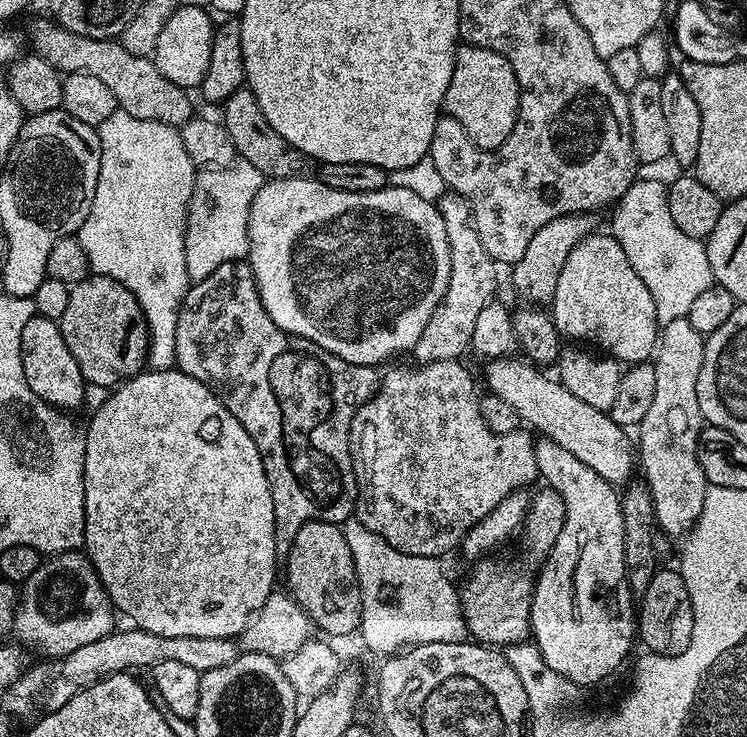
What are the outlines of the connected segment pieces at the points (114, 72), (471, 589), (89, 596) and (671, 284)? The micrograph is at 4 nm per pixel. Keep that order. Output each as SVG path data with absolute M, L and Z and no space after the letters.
M45 16L28 24L28 36L32 39L31 51L50 62L50 66L54 66L61 74L73 72L99 78L110 89L110 94L114 94L117 109L126 114L134 114L134 118L146 118L146 122L162 122L173 126L185 124L192 119L194 109L188 101L189 93L174 86L170 78L163 76L155 59L130 54L130 50L123 48L116 38L99 40L74 34L74 30L66 30L55 19Z
M540 487L535 489L536 493L531 493L524 527L518 533L520 560L507 564L504 560L481 558L471 565L472 573L469 574L464 588L462 584L459 589L460 613L464 615L468 636L485 646L523 644L529 639L534 581L540 565L558 542L558 534L562 534L562 526L566 522L566 506L558 490Z
M83 551L57 552L49 555L26 578L18 592L18 603L14 617L14 636L16 632L17 641L25 640L28 644L37 644L40 648L45 648L52 658L63 658L70 656L78 646L90 646L90 642L98 642L106 638L117 627L118 613L112 607L112 599L106 594L94 566L88 561L87 555Z
M643 178L633 180L630 190L626 190L624 197L615 205L614 211L616 213L612 216L610 235L618 242L618 246L622 246L626 258L630 258L630 266L634 266L638 278L646 282L646 290L650 290L650 298L654 298L657 325L663 326L685 319L694 298L698 298L698 294L702 294L702 290L706 290L714 282L704 249L705 241L690 238L690 234L682 234L682 230L674 226L674 218L670 218L670 202L665 181Z

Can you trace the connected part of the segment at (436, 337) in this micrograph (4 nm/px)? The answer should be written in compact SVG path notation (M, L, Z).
M448 190L438 207L442 214L442 223L446 226L446 242L450 244L450 282L440 304L426 322L422 338L418 338L414 349L415 358L421 364L460 360L463 352L469 351L474 334L474 321L478 318L482 306L493 303L496 292L496 271L498 265L486 254L482 242L478 239L478 230L474 226L472 207L466 198L457 192Z

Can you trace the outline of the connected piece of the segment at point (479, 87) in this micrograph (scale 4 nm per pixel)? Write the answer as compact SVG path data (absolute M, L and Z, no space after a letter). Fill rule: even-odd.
M482 46L457 47L454 74L450 74L450 86L446 86L443 111L458 121L476 146L489 150L502 146L514 130L519 109L520 87L510 62L502 54Z

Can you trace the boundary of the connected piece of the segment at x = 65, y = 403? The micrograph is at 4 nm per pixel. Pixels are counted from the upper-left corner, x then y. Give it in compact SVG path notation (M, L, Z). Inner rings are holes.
M34 315L26 326L22 326L22 374L26 374L26 382L30 382L30 390L38 398L42 398L50 406L61 410L73 410L86 400L86 381L82 370L78 370L78 362L74 354L70 354L70 346L66 346L66 338L62 338L59 323L50 318Z

